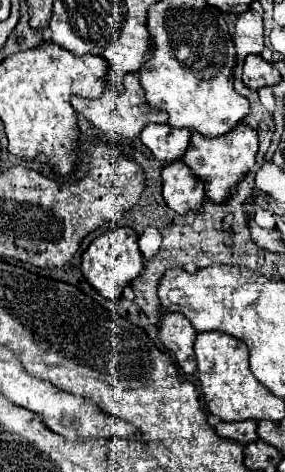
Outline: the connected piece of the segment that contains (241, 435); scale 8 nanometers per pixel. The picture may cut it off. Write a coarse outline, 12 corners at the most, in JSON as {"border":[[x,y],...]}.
{"border":[[218,422],[216,432],[242,446],[258,440],[256,422]]}

